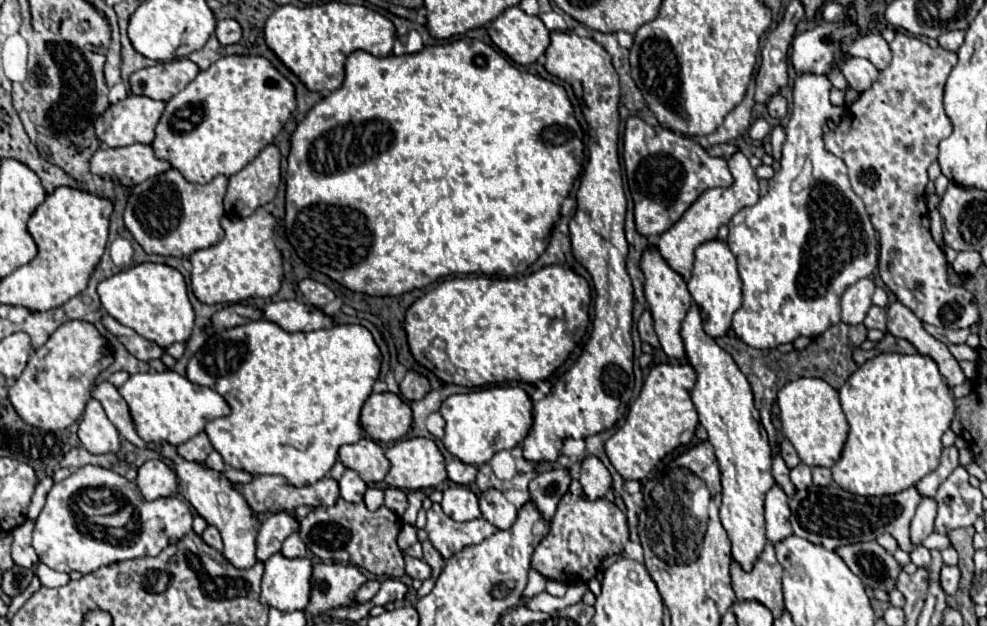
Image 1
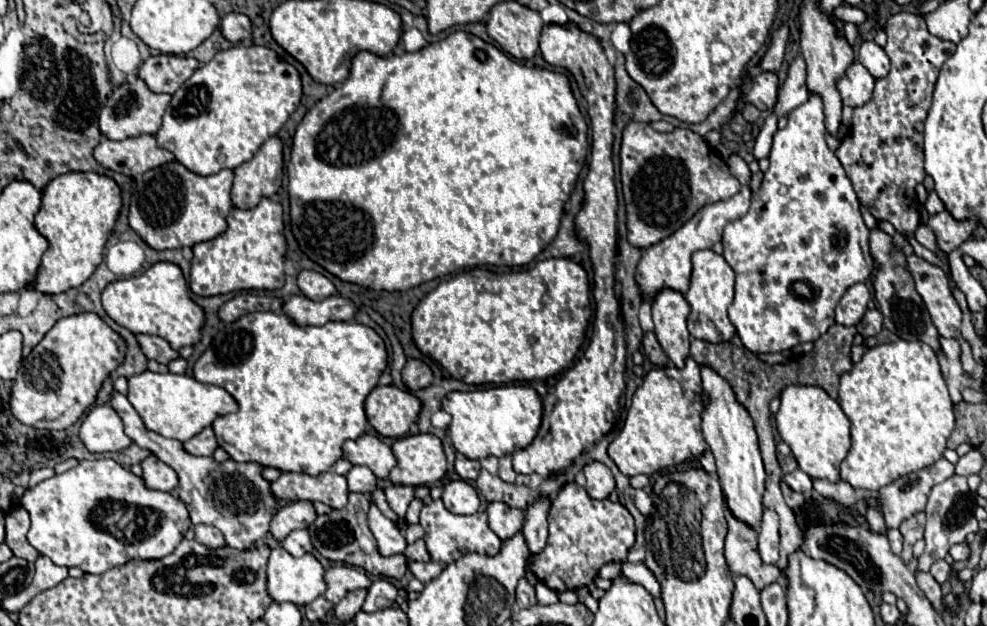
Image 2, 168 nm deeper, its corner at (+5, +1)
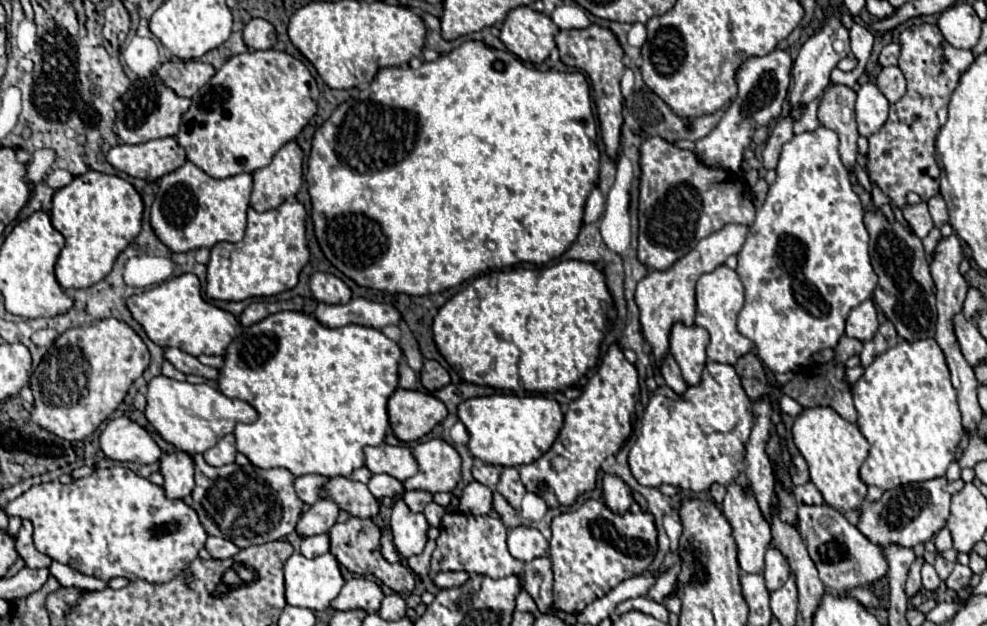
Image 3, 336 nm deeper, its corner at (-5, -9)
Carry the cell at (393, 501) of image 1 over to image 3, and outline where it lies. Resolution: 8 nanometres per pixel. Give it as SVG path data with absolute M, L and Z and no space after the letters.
M412 490L412 492L402 494L402 500L406 502L406 506L408 506L414 514L418 514L418 512L424 512L424 506L432 502L432 494L430 494L430 492Z

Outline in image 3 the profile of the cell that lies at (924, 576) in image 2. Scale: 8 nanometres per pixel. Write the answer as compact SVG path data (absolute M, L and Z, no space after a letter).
M924 564L922 566L922 584L926 590L934 592L938 586L940 586L940 578L936 574L936 570L930 566L930 564Z

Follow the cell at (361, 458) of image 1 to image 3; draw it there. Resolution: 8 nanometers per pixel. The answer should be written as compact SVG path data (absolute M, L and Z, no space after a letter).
M366 446L366 468L372 474L388 474L400 482L418 472L418 464L406 446Z

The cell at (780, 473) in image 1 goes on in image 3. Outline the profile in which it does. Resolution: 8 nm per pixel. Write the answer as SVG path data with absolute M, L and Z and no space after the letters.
M822 504L822 506L798 506L798 530L800 536L814 560L820 580L826 588L834 592L848 592L854 588L868 588L874 582L880 582L888 576L888 560L882 554L880 546L866 542L868 538L846 520L836 508Z

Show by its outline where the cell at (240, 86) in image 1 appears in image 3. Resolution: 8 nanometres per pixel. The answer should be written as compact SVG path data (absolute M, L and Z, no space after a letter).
M252 50L232 56L208 82L192 96L192 104L182 116L176 134L178 144L186 150L186 158L212 178L230 178L242 172L254 172L270 164L274 154L290 140L316 114L318 86L310 70L296 58L278 50Z

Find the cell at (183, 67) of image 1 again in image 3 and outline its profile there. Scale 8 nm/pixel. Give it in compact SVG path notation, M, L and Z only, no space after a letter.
M168 60L158 68L158 78L170 86L178 96L194 96L212 76L214 68L200 60Z

